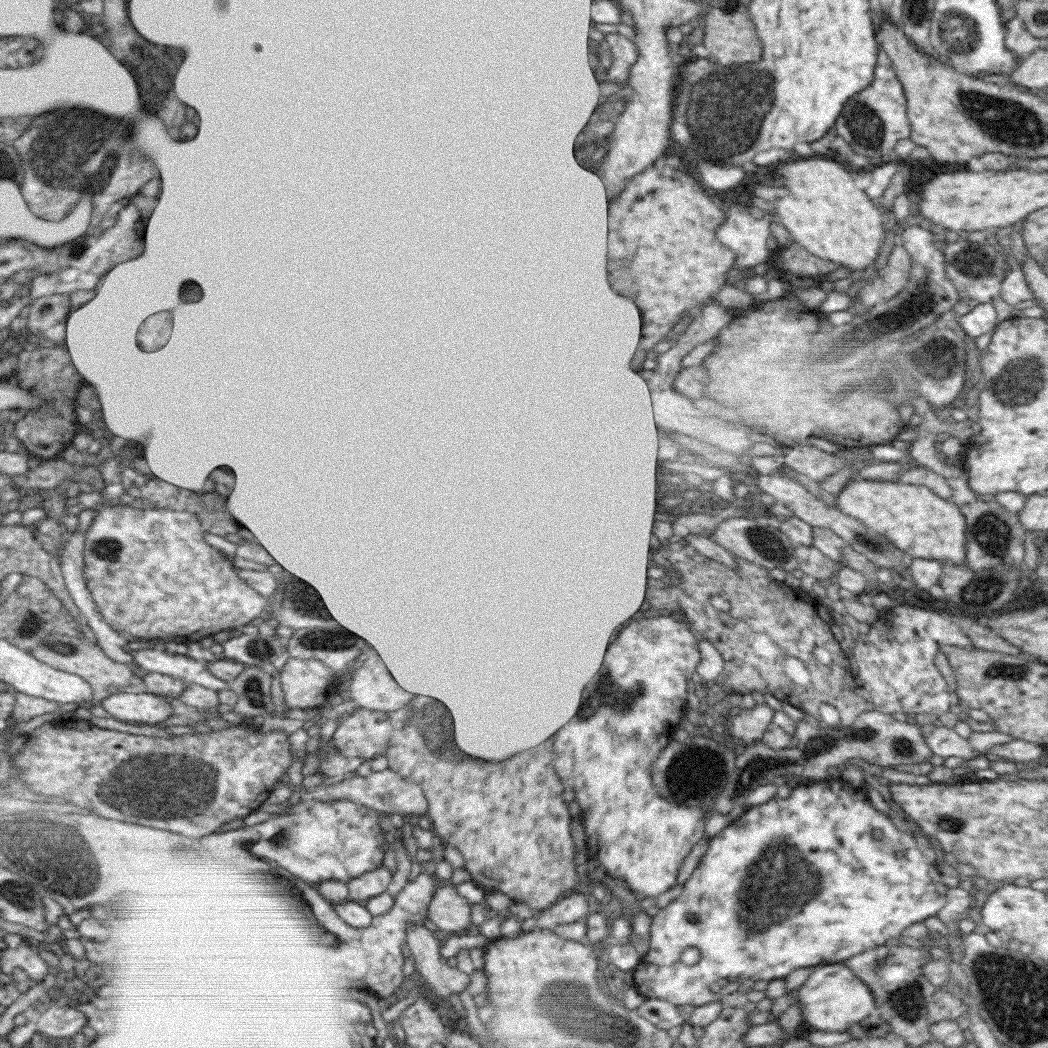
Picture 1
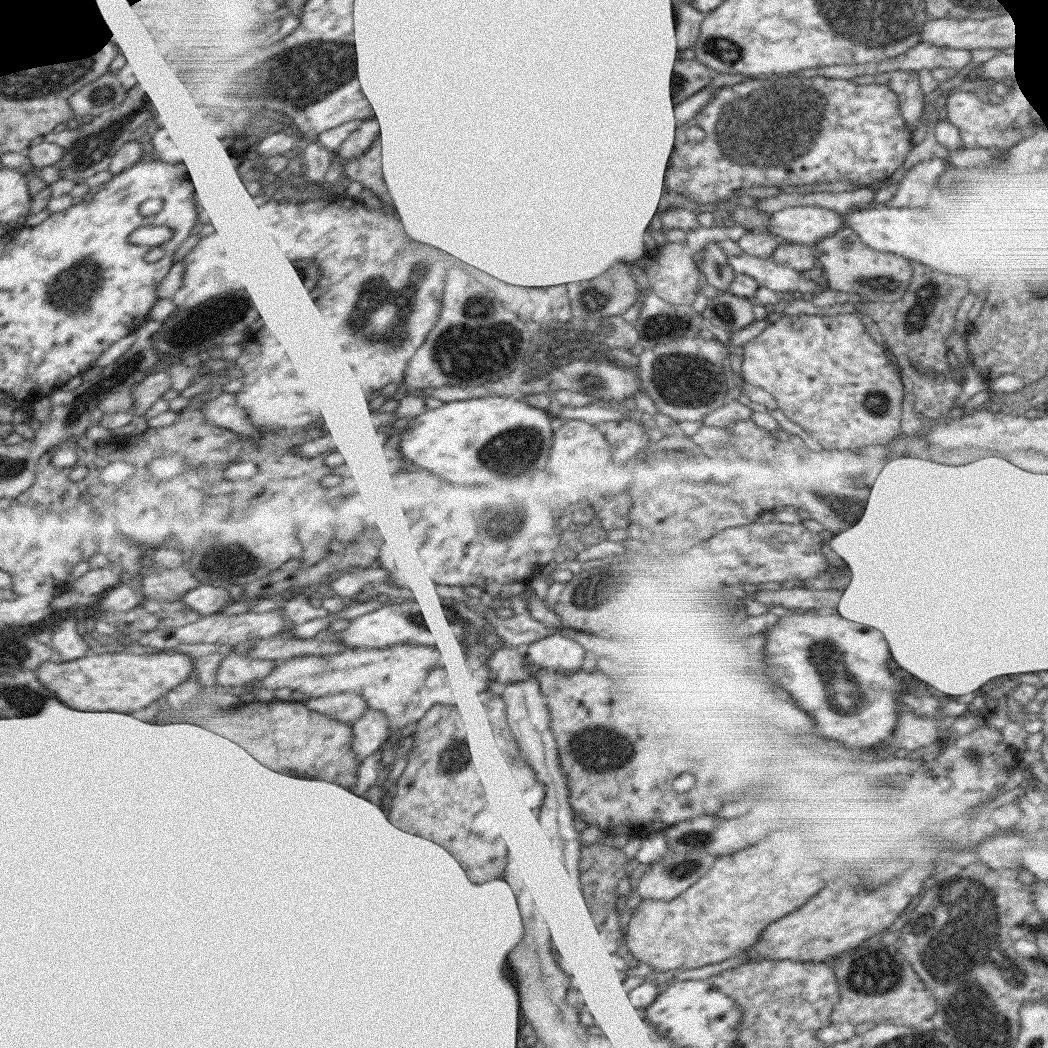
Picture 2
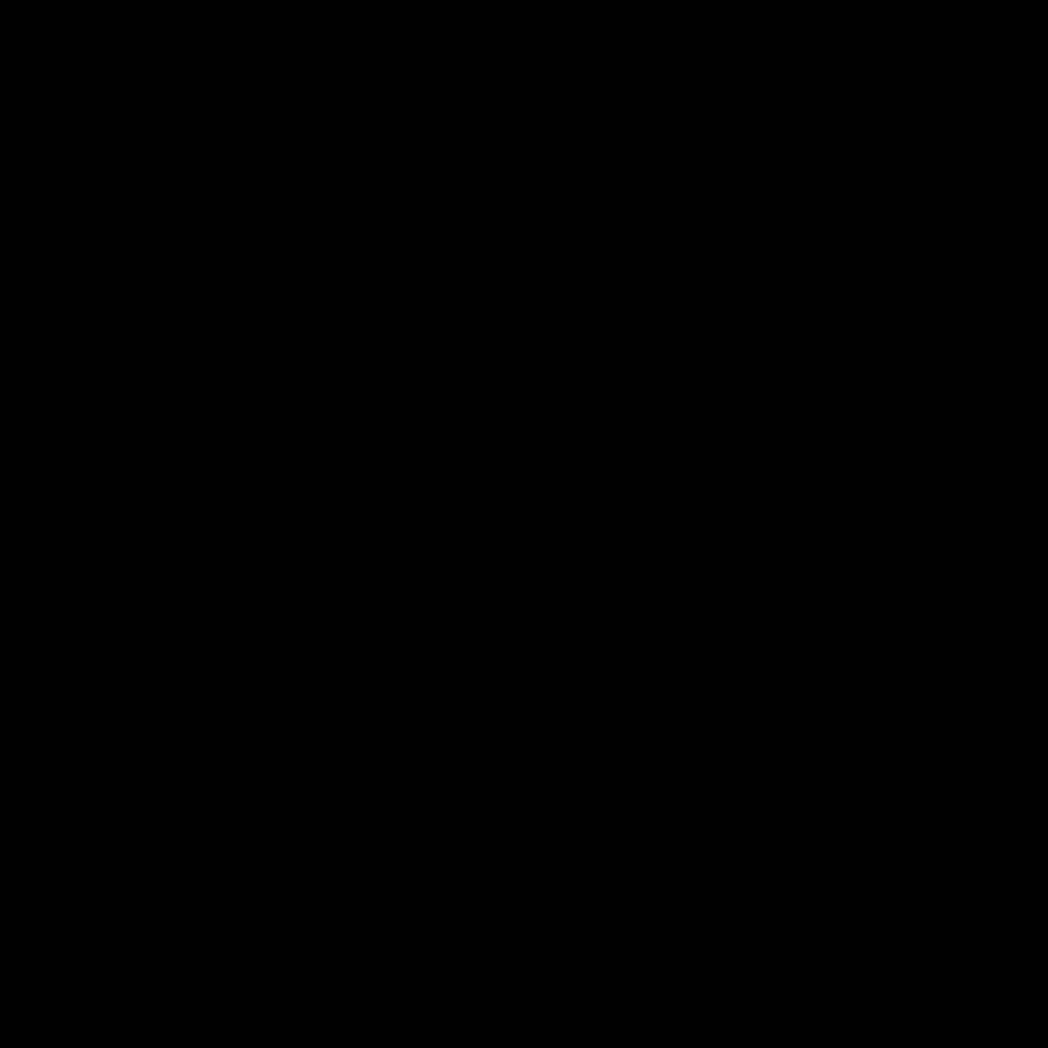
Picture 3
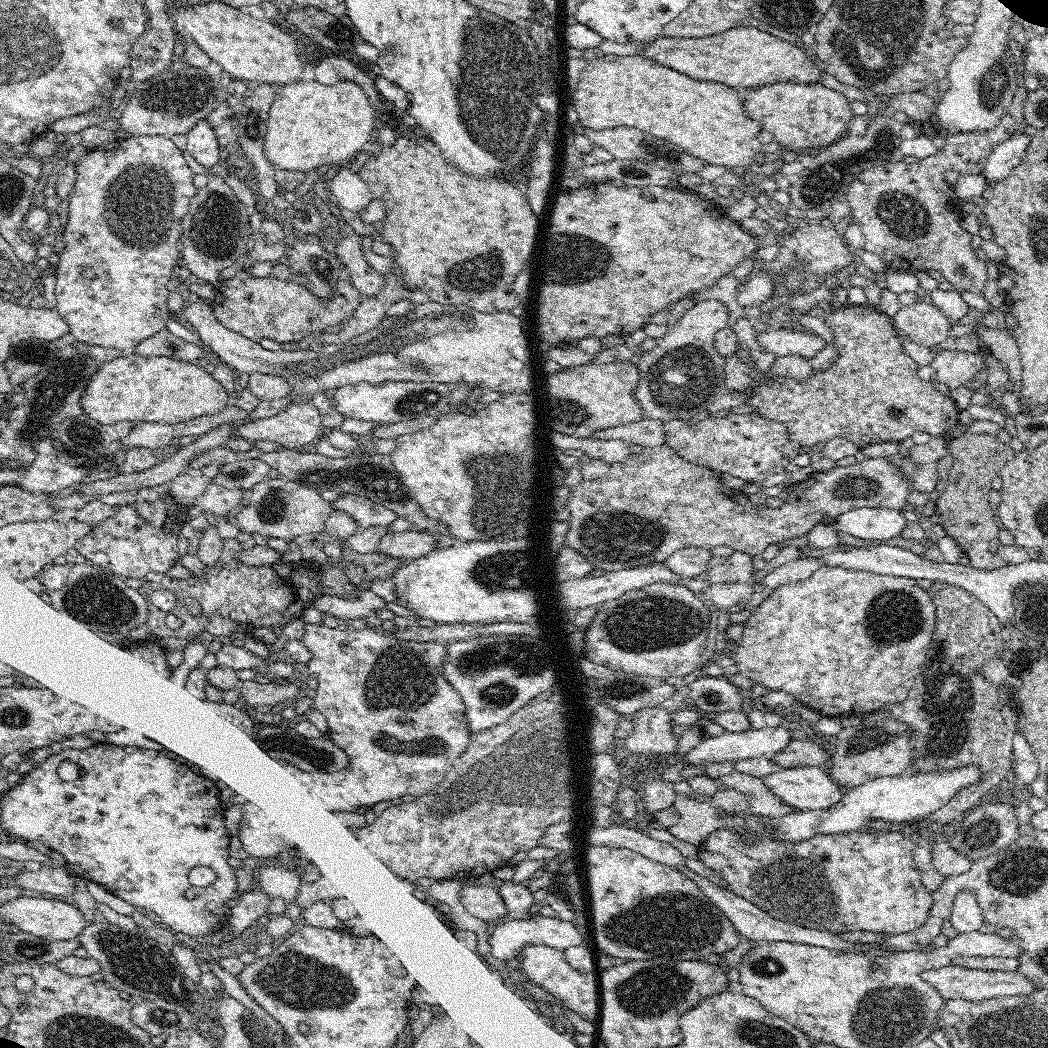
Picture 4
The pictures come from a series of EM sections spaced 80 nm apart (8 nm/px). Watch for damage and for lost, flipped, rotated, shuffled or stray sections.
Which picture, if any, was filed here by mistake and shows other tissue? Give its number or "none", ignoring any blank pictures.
none

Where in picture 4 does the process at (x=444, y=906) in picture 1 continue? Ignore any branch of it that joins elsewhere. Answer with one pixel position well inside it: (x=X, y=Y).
(x=482, y=903)

